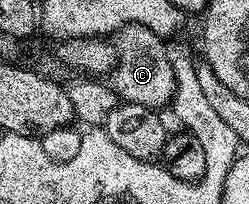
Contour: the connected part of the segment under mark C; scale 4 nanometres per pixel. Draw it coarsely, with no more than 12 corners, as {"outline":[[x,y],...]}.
{"outline":[[141,23],[117,30],[109,84],[157,111],[174,99],[174,62]]}

